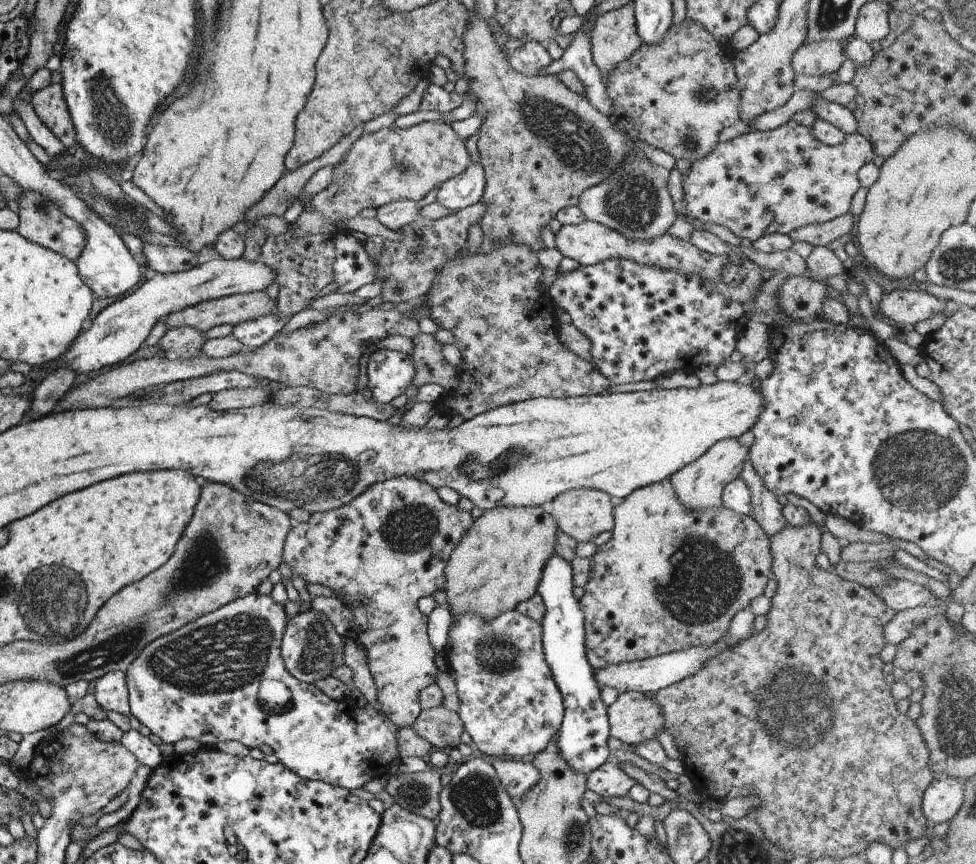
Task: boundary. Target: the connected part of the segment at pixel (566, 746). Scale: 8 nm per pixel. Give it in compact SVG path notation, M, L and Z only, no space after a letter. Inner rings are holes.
M551 554L543 565L536 591L545 608L540 622L543 654L564 706L564 715L556 732L557 752L569 768L586 775L611 758L611 752L607 749L610 728L606 706L599 698L599 686L593 678L594 670L586 659L583 612L579 601L573 596L572 580L570 562Z

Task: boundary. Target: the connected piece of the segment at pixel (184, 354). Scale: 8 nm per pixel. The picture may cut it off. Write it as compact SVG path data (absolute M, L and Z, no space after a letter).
M181 327L167 329L158 345L168 357L191 360L201 356L201 346L204 342L207 342L207 339L202 331Z

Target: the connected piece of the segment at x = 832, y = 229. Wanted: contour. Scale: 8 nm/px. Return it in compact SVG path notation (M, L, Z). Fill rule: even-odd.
M849 211L823 224L808 224L797 230L787 232L791 242L804 241L811 246L827 246L841 235L850 233L855 228L854 216Z

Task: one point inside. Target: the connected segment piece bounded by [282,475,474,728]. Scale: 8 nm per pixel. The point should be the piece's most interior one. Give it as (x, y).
(381, 552)

